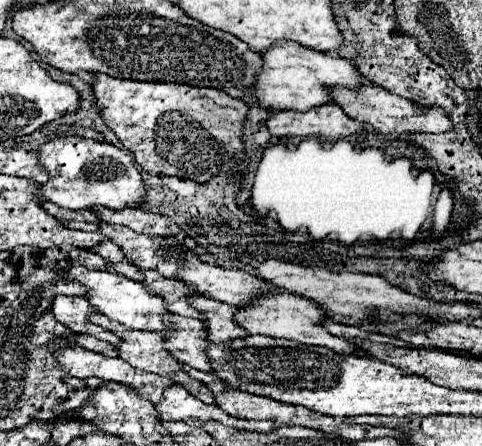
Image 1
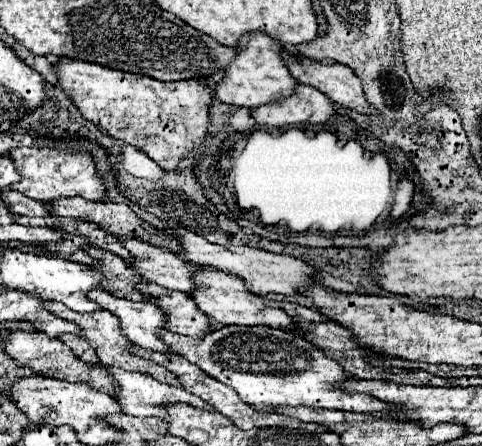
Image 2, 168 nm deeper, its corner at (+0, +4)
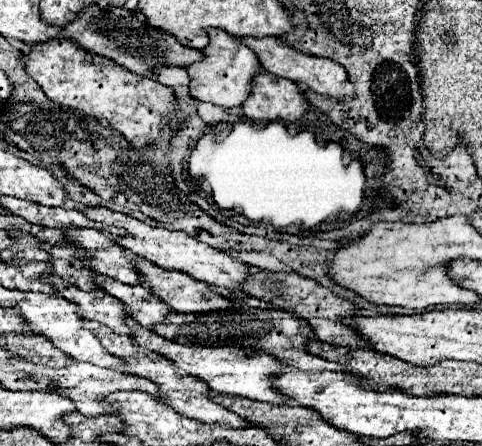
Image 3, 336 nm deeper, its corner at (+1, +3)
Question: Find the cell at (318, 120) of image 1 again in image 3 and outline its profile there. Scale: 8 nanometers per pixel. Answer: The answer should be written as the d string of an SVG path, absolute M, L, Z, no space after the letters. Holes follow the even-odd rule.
M264 71L254 81L250 97L244 101L242 109L250 121L294 123L308 111L308 101L296 83Z

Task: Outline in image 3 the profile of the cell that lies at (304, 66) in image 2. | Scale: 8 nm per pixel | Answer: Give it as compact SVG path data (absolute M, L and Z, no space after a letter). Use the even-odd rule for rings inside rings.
M242 37L240 39L244 45L248 45L260 59L260 65L264 71L270 71L272 75L278 75L278 77L284 77L284 79L290 79L294 81L298 87L306 87L314 93L320 93L320 95L326 95L326 97L332 97L332 99L346 99L346 97L354 97L354 91L352 91L352 83L348 79L348 73L346 69L332 61L332 59L324 59L324 57L312 57L308 53L302 53L302 51L296 51L292 47L288 47L282 39L252 39L252 37Z

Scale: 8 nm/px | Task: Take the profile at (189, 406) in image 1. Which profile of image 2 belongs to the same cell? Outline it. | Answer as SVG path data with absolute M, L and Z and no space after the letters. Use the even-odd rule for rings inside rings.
M109 366L109 374L115 378L115 382L121 388L119 392L113 392L111 398L115 398L119 402L121 410L125 414L163 418L165 406L175 404L175 402L185 402L195 408L213 410L213 406L209 406L207 402L201 402L201 398L197 398L181 388L163 384L163 382L155 380L153 376L139 374L139 372L125 372L115 366Z

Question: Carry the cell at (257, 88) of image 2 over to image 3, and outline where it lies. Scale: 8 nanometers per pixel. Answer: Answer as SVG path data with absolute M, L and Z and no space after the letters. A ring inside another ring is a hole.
M212 29L210 33L210 47L204 47L204 61L186 67L190 73L190 95L198 101L206 101L212 105L220 107L240 107L250 91L252 91L252 81L258 73L262 73L262 67L258 63L258 57L250 47L246 47L238 37L222 31L222 29Z

